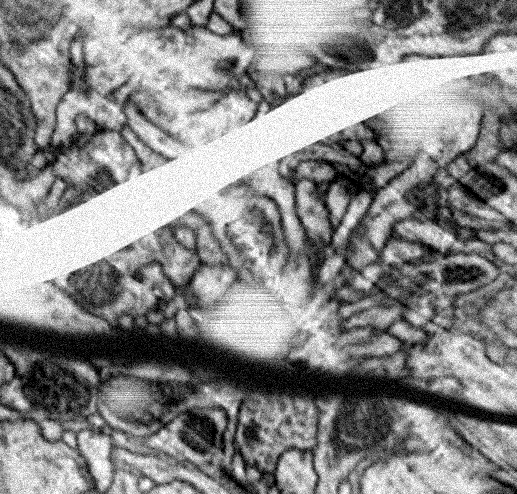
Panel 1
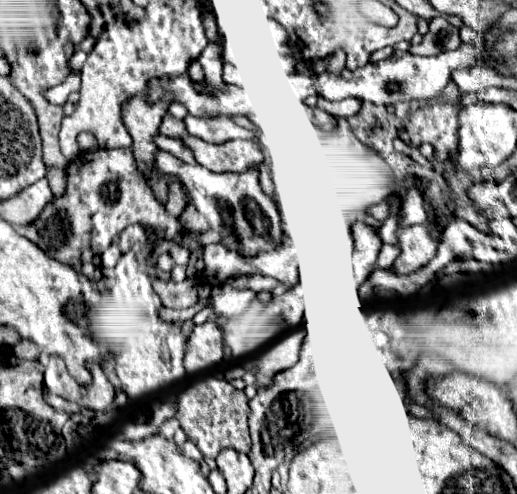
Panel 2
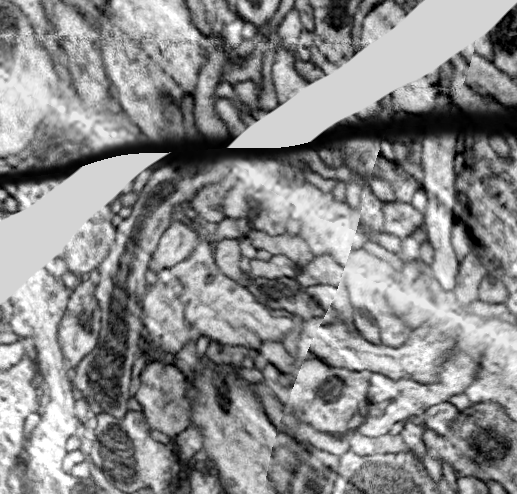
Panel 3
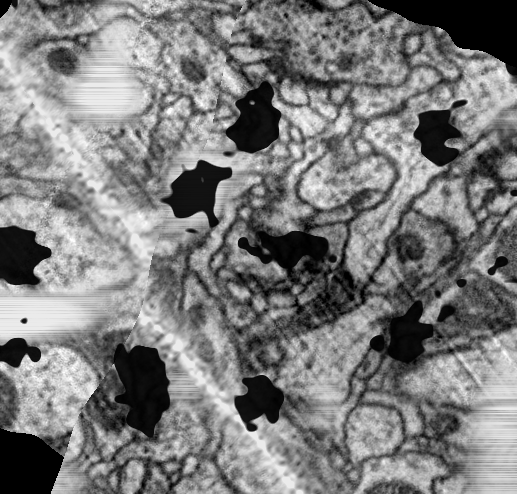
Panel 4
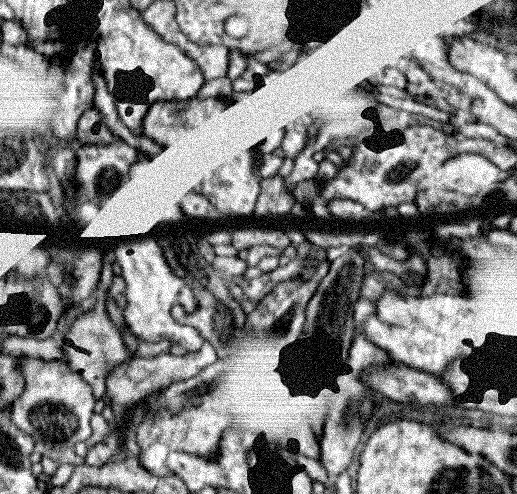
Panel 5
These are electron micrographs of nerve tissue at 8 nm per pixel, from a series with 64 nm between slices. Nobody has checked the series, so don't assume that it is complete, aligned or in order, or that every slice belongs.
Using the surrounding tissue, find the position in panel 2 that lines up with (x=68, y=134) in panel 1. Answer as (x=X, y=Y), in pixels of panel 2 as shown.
(x=72, y=155)

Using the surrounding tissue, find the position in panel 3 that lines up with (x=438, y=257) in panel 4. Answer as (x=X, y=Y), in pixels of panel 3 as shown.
(x=338, y=420)

